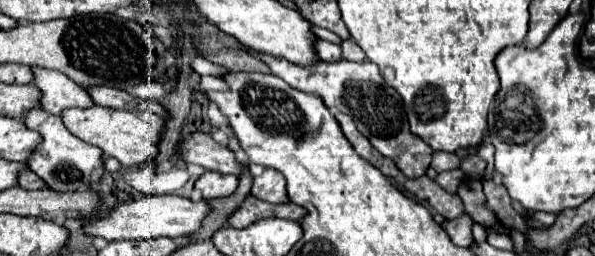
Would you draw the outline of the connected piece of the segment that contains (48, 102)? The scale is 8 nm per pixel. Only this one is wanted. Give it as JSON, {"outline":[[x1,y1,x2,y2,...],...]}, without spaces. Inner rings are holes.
{"outline":[[32,67,32,73,32,85,40,91,40,105,44,111,60,115,62,109,68,109,70,105,78,105,84,109,86,105,92,105,90,95,60,71]]}

